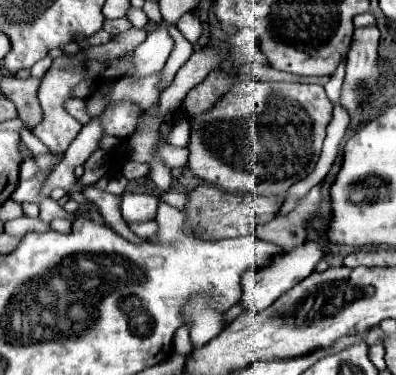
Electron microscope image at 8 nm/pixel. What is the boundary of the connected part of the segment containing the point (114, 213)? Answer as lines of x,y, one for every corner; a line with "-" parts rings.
88,185
88,187
82,191
82,195
86,197
86,201
92,201
92,203
98,205
98,209
100,209
104,221
106,221
116,233
120,233
124,239
128,239
128,241
132,241
132,243
142,243
142,241
144,241
144,239
140,239
138,235
134,235
134,231
124,223
124,219
122,219
122,215
120,215
120,207
118,207
118,205
120,205
120,197
118,197
118,195
112,195
112,193
108,193
108,191
100,191
100,189
92,187
92,185

